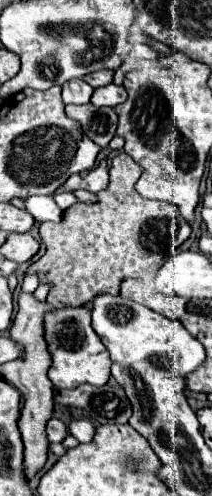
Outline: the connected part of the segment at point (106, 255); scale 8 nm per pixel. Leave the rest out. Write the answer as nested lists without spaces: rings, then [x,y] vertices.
[[[118,153],[110,165],[110,183],[104,191],[98,193],[96,203],[74,203],[64,211],[62,221],[40,225],[40,237],[42,243],[46,245],[46,253],[26,269],[26,275],[36,275],[40,285],[42,283],[52,285],[46,297],[46,301],[52,307],[62,307],[62,305],[80,307],[90,303],[96,295],[102,293],[118,295],[118,287],[124,279],[142,277],[144,263],[146,259],[150,261],[150,255],[164,255],[168,259],[174,255],[176,247],[190,237],[190,225],[182,219],[182,215],[178,215],[178,209],[174,205],[144,199],[136,191],[136,181],[140,179],[142,171],[144,169],[130,155]]]

